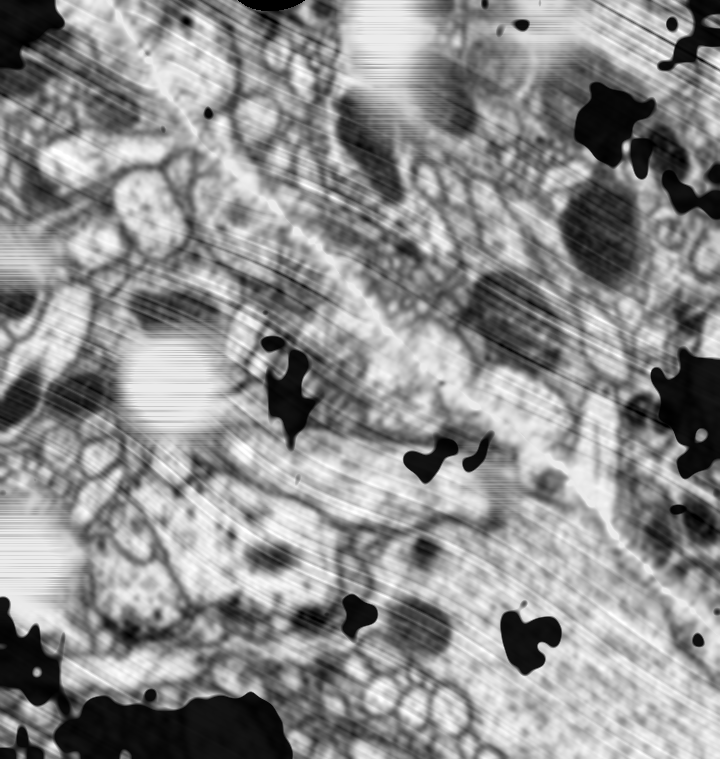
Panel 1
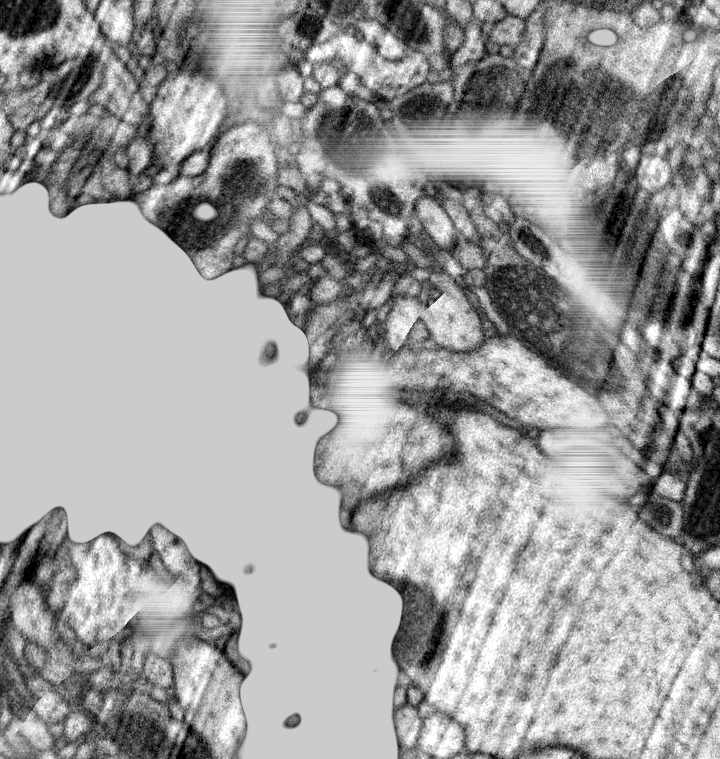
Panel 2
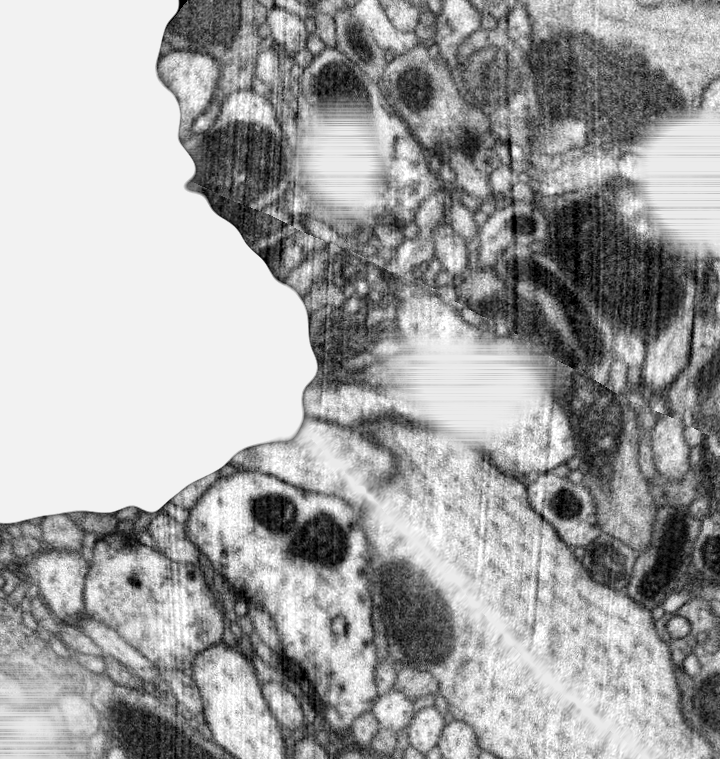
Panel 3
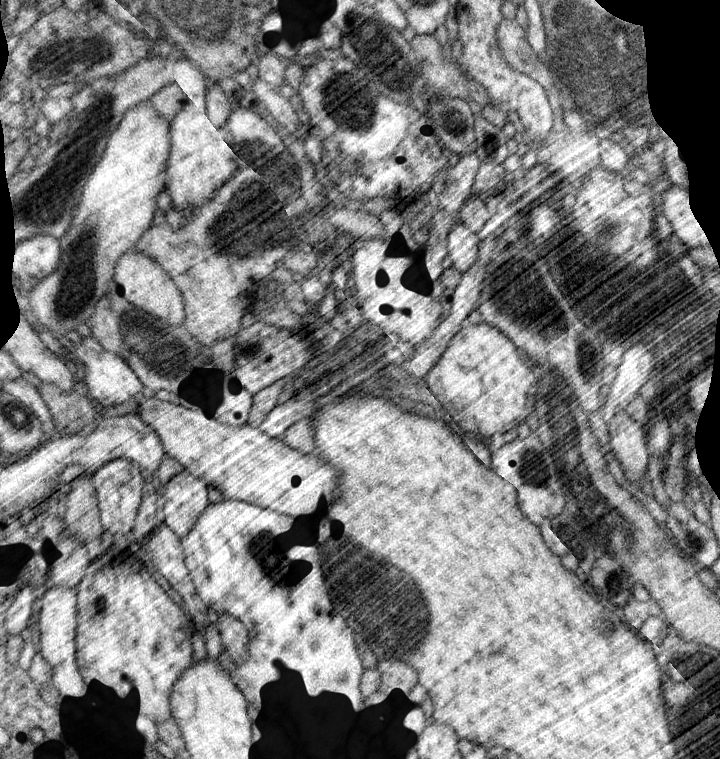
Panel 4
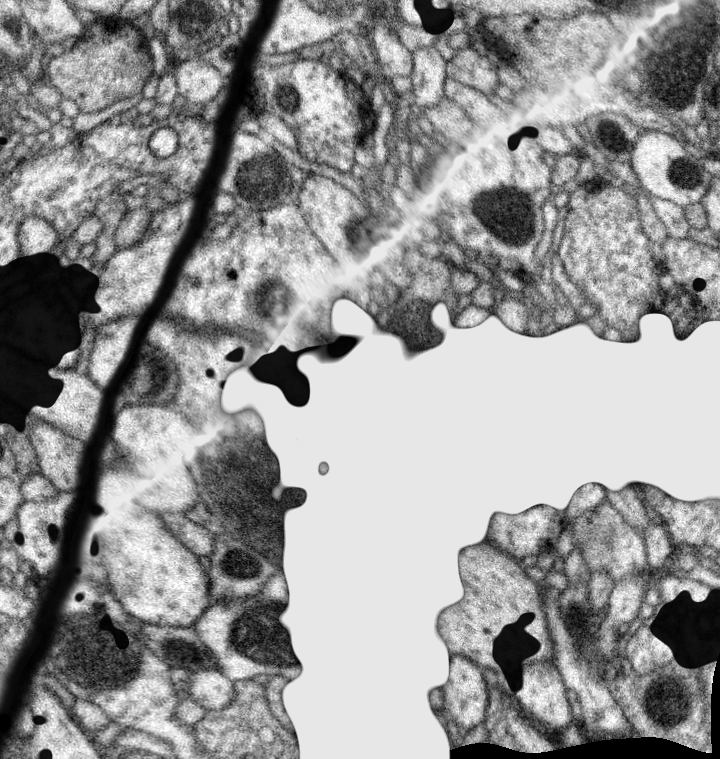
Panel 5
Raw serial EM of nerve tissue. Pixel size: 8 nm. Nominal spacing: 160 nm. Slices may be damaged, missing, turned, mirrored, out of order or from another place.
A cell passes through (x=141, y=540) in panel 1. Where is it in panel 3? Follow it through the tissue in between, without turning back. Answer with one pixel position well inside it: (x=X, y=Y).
(x=171, y=539)

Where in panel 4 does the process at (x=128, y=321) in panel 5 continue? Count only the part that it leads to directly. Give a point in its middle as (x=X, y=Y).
(x=142, y=282)

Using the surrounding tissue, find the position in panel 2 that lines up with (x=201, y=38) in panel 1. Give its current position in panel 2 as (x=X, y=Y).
(x=202, y=63)

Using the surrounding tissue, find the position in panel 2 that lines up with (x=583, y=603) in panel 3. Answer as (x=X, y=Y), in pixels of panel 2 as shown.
(x=615, y=562)

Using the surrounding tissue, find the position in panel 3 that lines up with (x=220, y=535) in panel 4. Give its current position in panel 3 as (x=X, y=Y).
(x=235, y=509)

